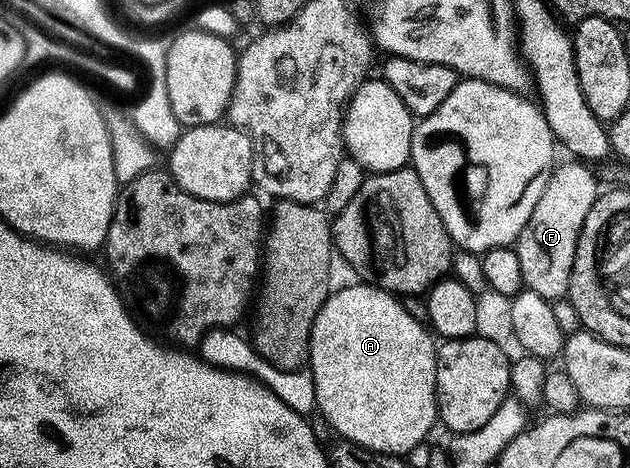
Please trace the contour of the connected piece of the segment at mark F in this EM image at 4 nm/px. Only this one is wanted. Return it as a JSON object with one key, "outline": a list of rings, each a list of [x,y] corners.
{"outline":[[[583,170],[553,174],[517,243],[517,250],[528,257],[526,270],[530,276],[531,294],[553,309],[559,308],[559,303],[568,303],[576,234],[582,225],[582,217],[586,217],[592,208],[593,198],[594,186]]]}

